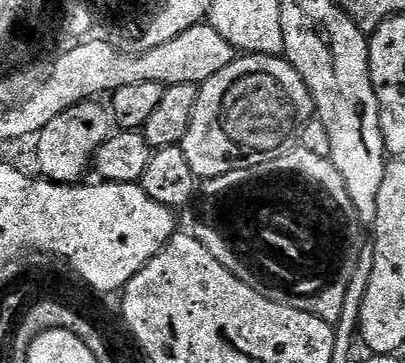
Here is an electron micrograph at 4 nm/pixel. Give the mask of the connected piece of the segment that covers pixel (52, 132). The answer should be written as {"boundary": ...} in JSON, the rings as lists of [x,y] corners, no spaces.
{"boundary":[[[91,99],[82,101],[76,107],[68,107],[68,111],[64,111],[60,115],[56,115],[56,119],[52,119],[52,123],[48,123],[48,127],[44,127],[36,134],[36,142],[38,141],[38,165],[42,168],[41,176],[48,181],[57,181],[60,185],[72,185],[83,180],[82,177],[92,169],[92,159],[96,155],[96,151],[101,145],[112,136],[112,117],[108,112],[105,104],[99,103],[97,100]]]}

